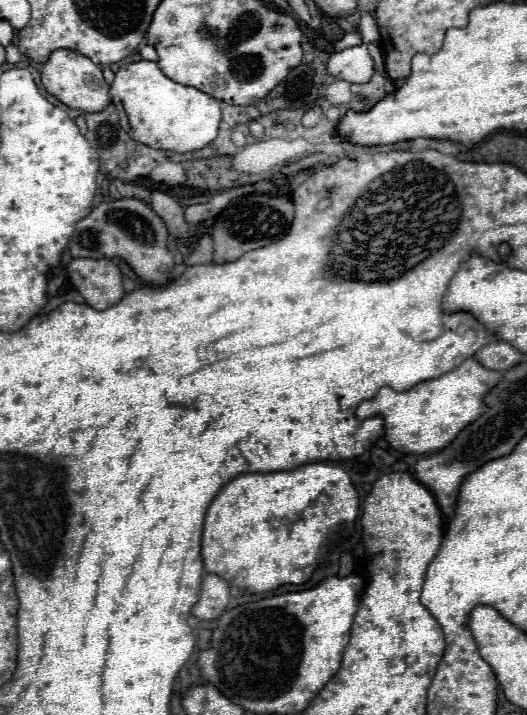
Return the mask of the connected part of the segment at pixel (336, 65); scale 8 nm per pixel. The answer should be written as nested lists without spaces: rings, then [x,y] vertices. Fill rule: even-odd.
[[[366,44],[334,52],[328,60],[328,74],[340,80],[346,80],[350,84],[368,82],[374,74],[374,64],[364,46]]]

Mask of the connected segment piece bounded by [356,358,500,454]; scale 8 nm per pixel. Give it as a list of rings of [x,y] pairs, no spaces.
[[[474,358],[464,360],[458,368],[420,382],[406,392],[394,392],[392,388],[382,388],[372,400],[364,400],[356,408],[356,418],[360,420],[370,416],[382,416],[384,420],[384,438],[394,450],[404,454],[428,454],[434,450],[442,450],[456,438],[456,434],[474,422],[484,412],[484,394],[496,384],[500,372],[484,370]]]

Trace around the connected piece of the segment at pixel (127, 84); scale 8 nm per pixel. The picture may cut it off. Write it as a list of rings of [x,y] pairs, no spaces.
[[[138,60],[122,66],[110,86],[110,96],[124,110],[122,128],[140,144],[158,150],[190,152],[204,148],[218,134],[220,102],[198,88],[170,80],[156,62]]]

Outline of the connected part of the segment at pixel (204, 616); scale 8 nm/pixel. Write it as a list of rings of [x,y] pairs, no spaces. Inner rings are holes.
[[[204,574],[200,584],[200,598],[192,606],[192,614],[200,620],[214,620],[226,610],[230,598],[228,582],[216,574]]]

